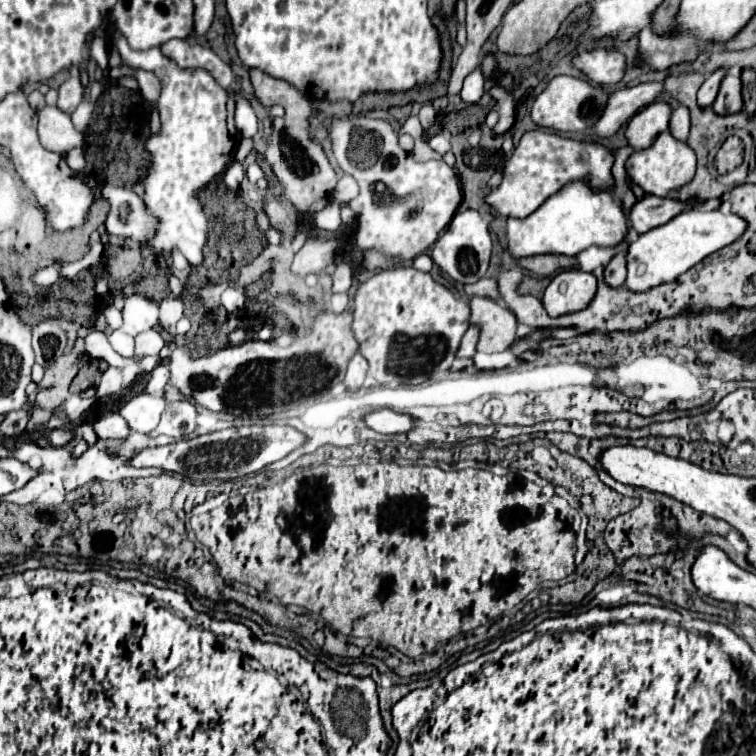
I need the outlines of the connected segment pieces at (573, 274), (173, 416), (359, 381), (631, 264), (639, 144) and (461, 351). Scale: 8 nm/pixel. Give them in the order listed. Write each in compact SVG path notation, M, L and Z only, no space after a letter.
M582 270L560 272L546 288L542 304L550 318L584 310L596 296L598 280Z
M188 400L170 402L166 406L166 412L162 412L162 420L158 428L152 432L152 436L166 434L166 436L172 436L174 440L182 440L196 430L196 416L198 412L192 402Z
M356 352L348 364L348 370L346 370L346 378L344 378L344 384L348 386L348 390L358 390L362 388L364 384L364 378L366 378L366 370L368 370L368 362L366 358Z
M692 208L688 212L678 214L674 220L664 224L662 228L654 228L654 232L640 234L628 246L628 278L624 286L634 292L644 292L652 286L664 284L690 270L694 264L710 256L712 252L736 242L748 224L736 214L722 214L720 210L702 212Z
M652 102L640 112L636 112L626 126L628 144L634 150L648 148L658 134L668 130L670 114L672 114L672 108L666 102Z
M470 326L460 342L460 348L458 348L458 358L472 358L476 354L476 342L478 342L478 328L476 326Z

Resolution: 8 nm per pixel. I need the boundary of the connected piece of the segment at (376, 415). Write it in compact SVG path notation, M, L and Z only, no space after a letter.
M384 408L384 410L376 410L376 412L368 414L364 418L364 422L380 434L402 434L402 432L410 432L414 428L416 418L410 414L400 414L400 412Z

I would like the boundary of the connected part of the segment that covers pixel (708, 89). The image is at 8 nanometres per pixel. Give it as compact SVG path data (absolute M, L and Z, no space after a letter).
M726 70L712 72L712 74L704 80L704 84L700 86L700 90L698 90L698 106L700 106L702 110L714 104L716 94L718 94L718 88L720 88L720 82L722 82L724 74L726 74Z

